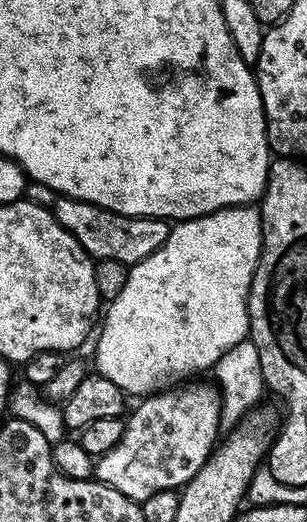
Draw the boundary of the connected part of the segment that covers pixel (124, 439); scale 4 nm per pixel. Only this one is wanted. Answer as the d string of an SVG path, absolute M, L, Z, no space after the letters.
M194 383L186 387L176 387L173 391L161 390L141 398L144 400L133 409L132 416L131 411L127 416L118 445L114 445L114 449L95 460L95 478L108 487L118 489L118 493L124 494L127 499L137 501L143 501L159 491L176 491L183 488L184 484L190 482L198 473L198 469L202 469L202 465L217 446L218 436L221 434L221 395L219 390L209 383Z

